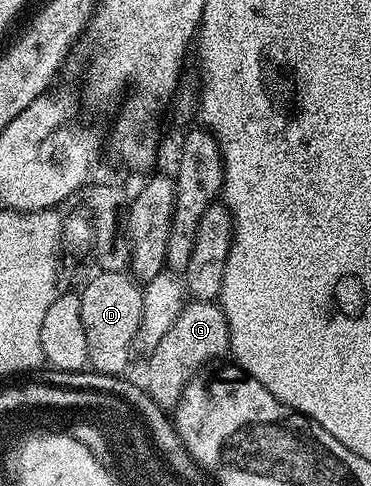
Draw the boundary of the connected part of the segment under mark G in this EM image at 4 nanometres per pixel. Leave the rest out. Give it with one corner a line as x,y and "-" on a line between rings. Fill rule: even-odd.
187,300
160,343
149,350
144,389
162,410
173,410
188,382
199,376
209,361
229,353
230,332
221,305
217,301

